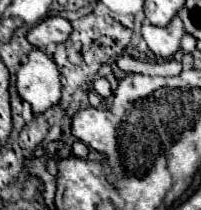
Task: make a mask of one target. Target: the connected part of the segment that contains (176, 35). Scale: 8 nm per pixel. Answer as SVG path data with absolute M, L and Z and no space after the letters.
M180 16L172 18L168 26L152 26L148 20L142 22L142 36L148 44L148 48L162 58L170 58L180 48L180 38L184 36L184 26L180 22Z

